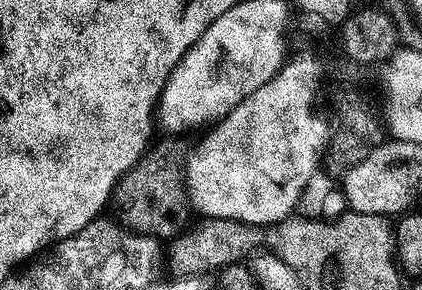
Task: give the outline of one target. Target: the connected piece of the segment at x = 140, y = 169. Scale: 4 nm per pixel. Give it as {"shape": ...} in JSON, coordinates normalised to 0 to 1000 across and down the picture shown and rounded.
{"shape":[[[398,469],[391,479],[363,517],[358,507],[270,645],[273,748],[301,790],[320,793],[325,807],[353,807],[372,828],[408,828],[434,810],[450,741],[445,648],[436,621],[441,503],[436,517],[434,497],[415,472]]]}

